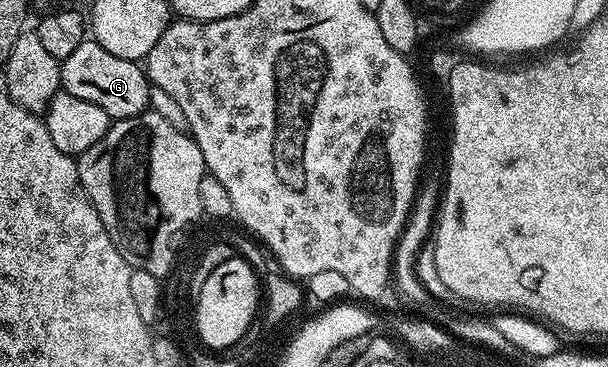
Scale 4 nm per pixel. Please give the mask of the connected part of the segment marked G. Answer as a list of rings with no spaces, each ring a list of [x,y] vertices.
[[[87,38],[67,58],[60,61],[61,85],[66,92],[75,94],[75,98],[84,98],[86,102],[95,102],[103,106],[113,120],[126,120],[146,111],[149,105],[150,82],[144,67],[136,60],[115,58],[108,50],[103,50],[96,40]]]

